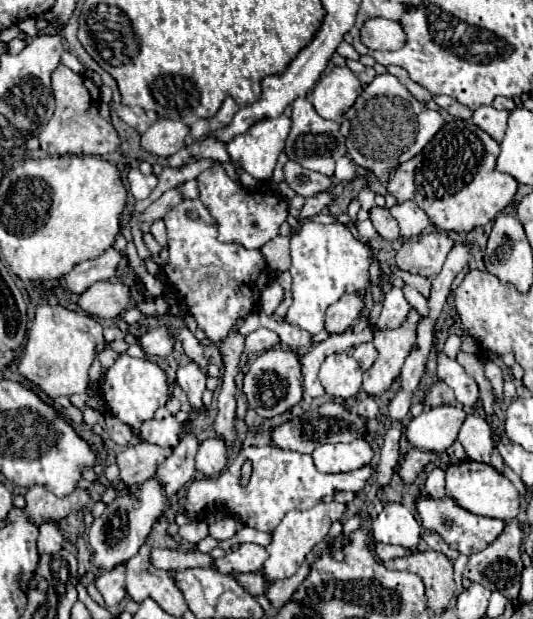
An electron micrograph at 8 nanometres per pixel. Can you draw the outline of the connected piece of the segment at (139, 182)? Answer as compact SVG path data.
M133 168L127 176L129 180L129 192L135 196L135 200L145 200L151 190L157 186L157 176L149 174L149 176L143 176L137 168Z

